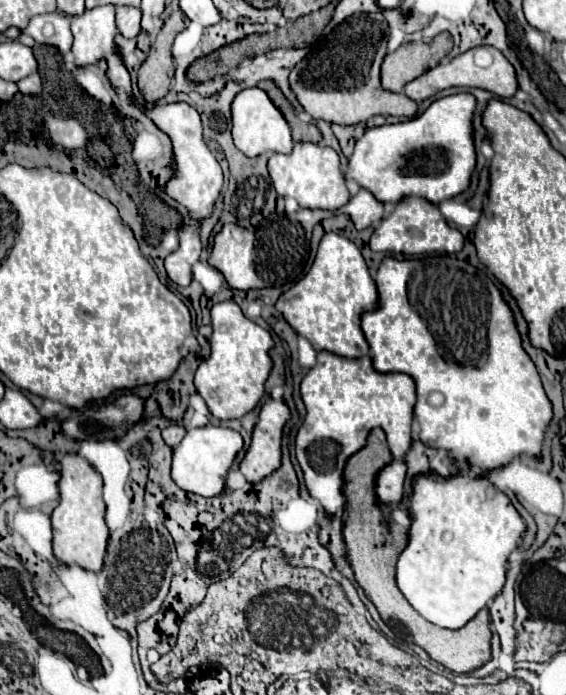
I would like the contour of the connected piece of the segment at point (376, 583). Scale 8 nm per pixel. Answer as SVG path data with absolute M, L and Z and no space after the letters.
M374 428L364 444L356 454L352 454L346 460L344 468L344 486L342 494L346 498L344 510L346 510L346 520L344 520L344 540L348 546L348 556L350 564L356 576L356 582L364 590L364 594L372 600L372 604L378 608L382 620L390 626L390 630L412 644L418 644L428 652L428 656L448 670L456 674L470 674L482 664L486 664L492 654L490 654L490 642L492 642L492 630L490 630L490 612L484 608L464 630L444 630L428 620L422 620L418 612L408 604L404 594L400 592L396 584L396 562L400 552L408 544L408 534L398 528L392 520L386 520L376 506L374 498L374 478L382 466L386 466L392 460L388 444L386 444L386 434L380 428Z

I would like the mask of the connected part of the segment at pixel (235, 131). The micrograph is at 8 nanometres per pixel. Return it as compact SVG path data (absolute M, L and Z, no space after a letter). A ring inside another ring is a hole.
M248 88L242 90L234 102L232 102L232 136L234 136L234 144L238 150L242 150L248 158L256 158L260 154L266 152L282 152L282 154L290 154L292 152L292 138L290 138L290 126L286 124L286 118L282 116L282 112L278 112L278 108L274 108L274 104L270 102L270 98L266 96L266 92L262 92L260 88Z

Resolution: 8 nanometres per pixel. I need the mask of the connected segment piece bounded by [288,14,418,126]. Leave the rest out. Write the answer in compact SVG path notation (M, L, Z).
M354 14L316 42L306 58L296 64L288 78L290 88L314 120L326 120L330 124L354 126L376 114L414 118L418 112L418 104L414 100L406 94L386 92L380 86L380 64L386 56L386 44L386 22L374 20L370 14Z

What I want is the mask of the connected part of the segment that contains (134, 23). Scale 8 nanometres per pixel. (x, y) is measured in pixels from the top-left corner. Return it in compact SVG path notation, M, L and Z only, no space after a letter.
M118 6L116 12L118 12L118 30L120 30L120 34L126 36L126 38L136 38L142 32L142 28L140 28L140 18L142 18L140 8Z

